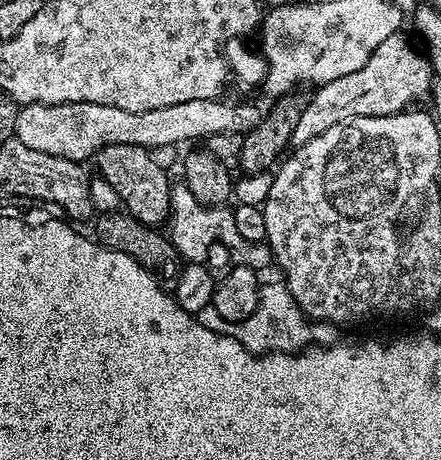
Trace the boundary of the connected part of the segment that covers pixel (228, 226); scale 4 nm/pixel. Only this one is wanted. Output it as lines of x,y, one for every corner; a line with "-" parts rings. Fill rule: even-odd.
178,184
170,191
170,216
168,219
168,237
176,248
178,257
187,263
200,265
212,263
214,250
225,247
230,252
230,262
235,266
248,266
261,271
262,257
267,257
268,250
261,242
248,241
236,228
233,209
226,206
205,206
188,192
185,184

